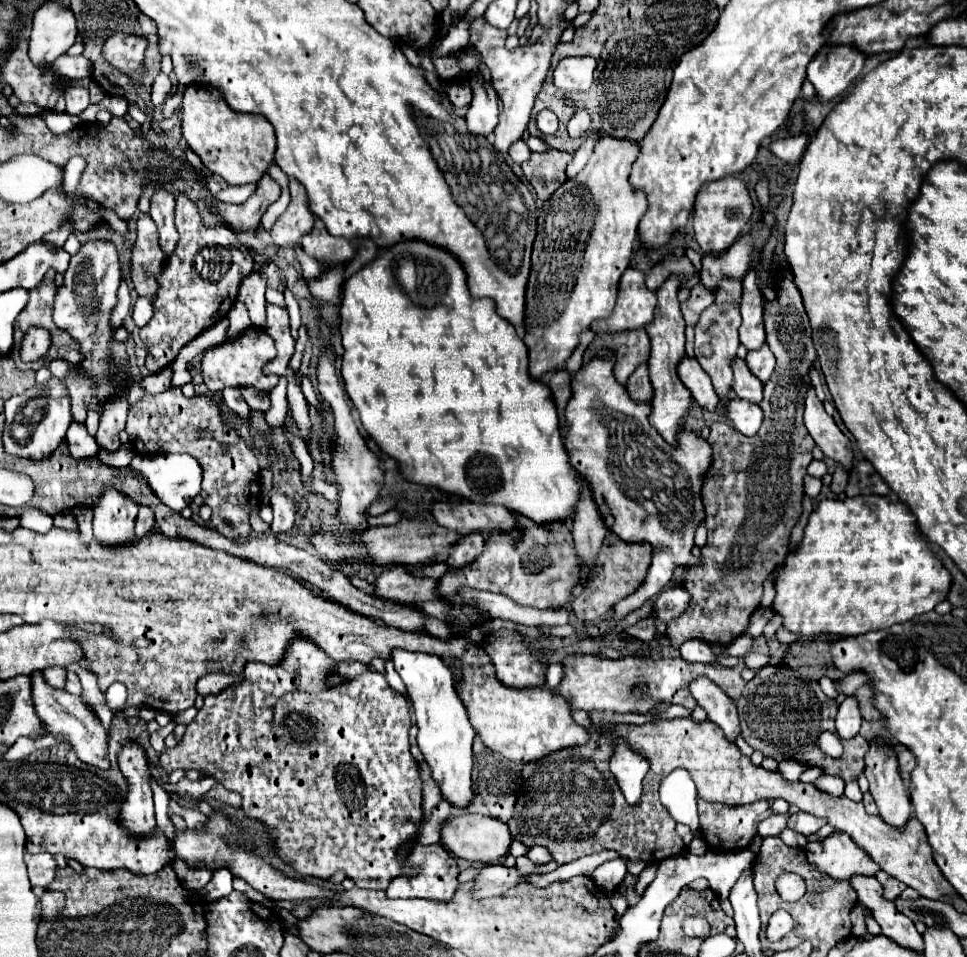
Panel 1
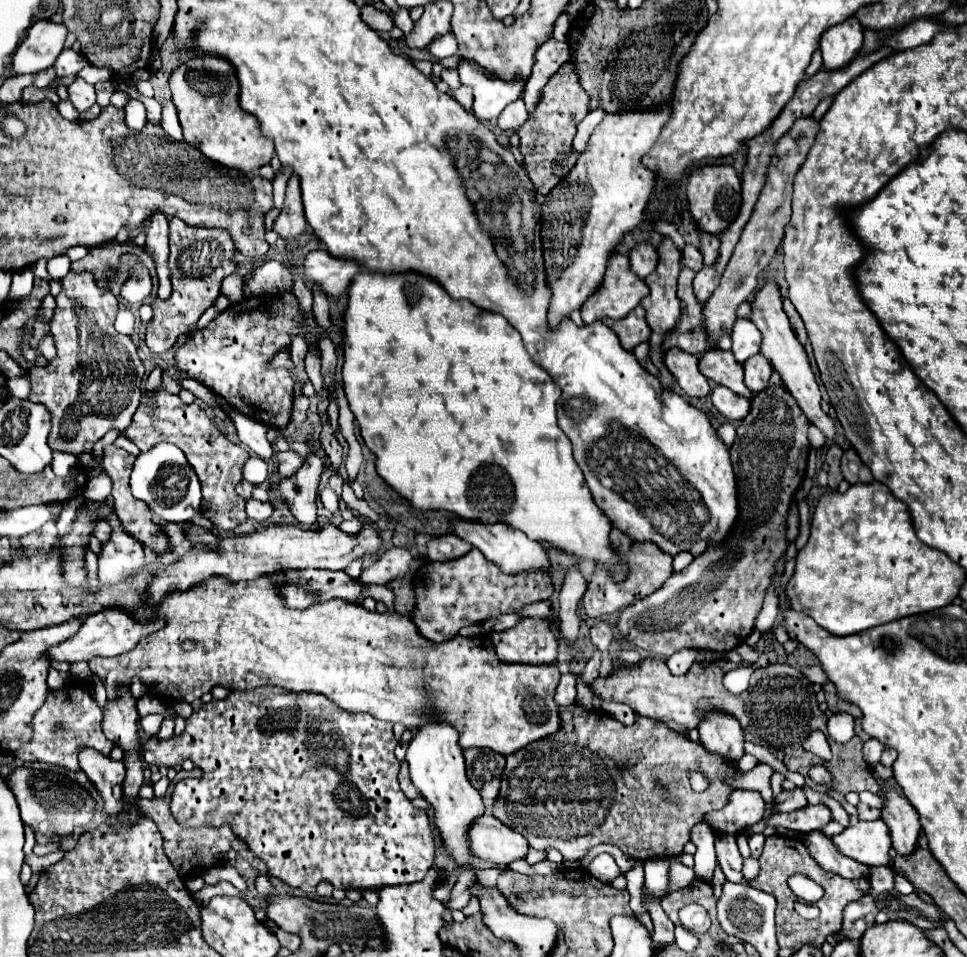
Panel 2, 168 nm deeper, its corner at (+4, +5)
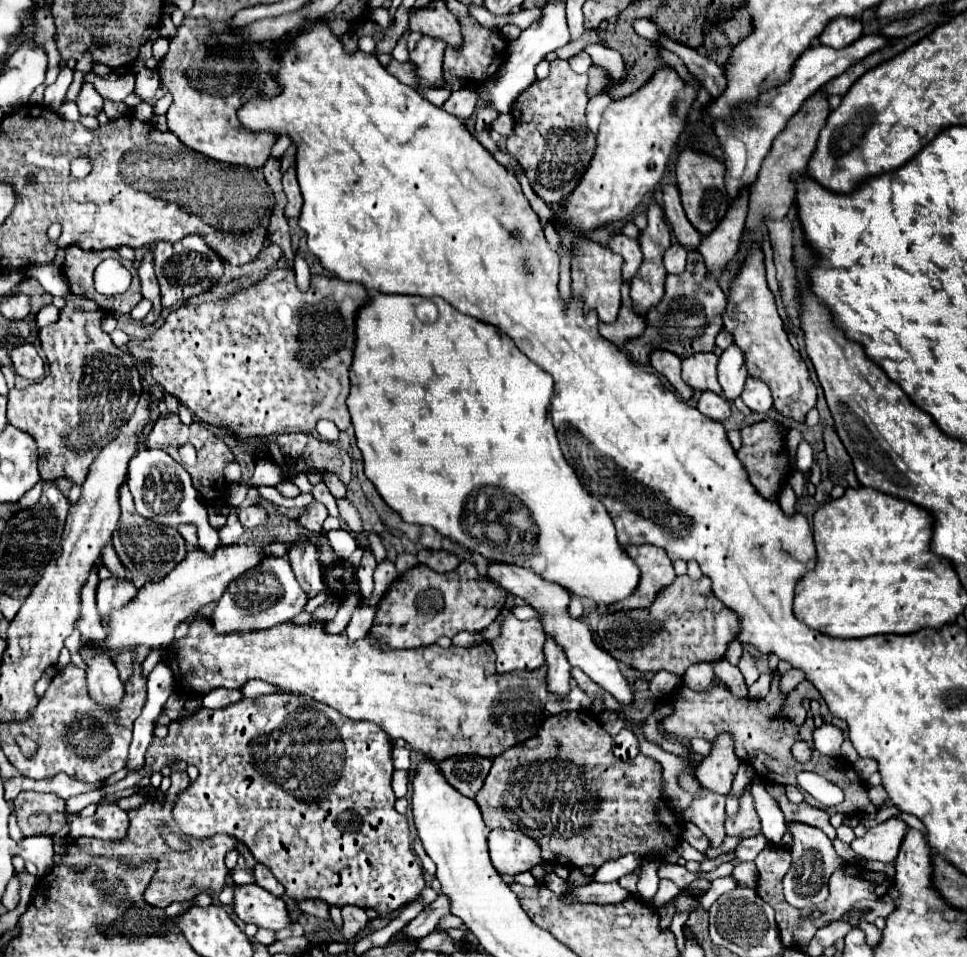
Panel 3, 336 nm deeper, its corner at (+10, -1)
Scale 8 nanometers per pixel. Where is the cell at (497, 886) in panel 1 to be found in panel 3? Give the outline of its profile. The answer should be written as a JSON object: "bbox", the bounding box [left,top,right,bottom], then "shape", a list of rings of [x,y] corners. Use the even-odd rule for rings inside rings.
{"bbox":[403,895,451,939],"shape":[[[439,895],[431,905],[427,905],[413,921],[409,921],[409,925],[403,927],[405,937],[419,937],[423,939],[427,933],[431,933],[439,921],[451,913],[451,901],[445,895]]]}

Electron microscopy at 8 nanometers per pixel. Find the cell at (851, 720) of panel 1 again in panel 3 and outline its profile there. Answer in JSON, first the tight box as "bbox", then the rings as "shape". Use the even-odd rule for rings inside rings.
{"bbox":[813,725,843,757],"shape":[[[821,725],[813,731],[813,745],[819,753],[827,757],[839,757],[841,755],[841,743],[843,743],[843,731],[835,725]]]}

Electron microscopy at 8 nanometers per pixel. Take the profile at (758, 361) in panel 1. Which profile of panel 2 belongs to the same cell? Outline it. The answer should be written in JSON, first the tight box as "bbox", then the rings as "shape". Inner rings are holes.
{"bbox":[743,353,773,393],"shape":[[[757,353],[751,359],[747,359],[743,369],[745,369],[745,385],[751,393],[759,393],[769,387],[769,379],[773,375],[773,369],[763,355]]]}

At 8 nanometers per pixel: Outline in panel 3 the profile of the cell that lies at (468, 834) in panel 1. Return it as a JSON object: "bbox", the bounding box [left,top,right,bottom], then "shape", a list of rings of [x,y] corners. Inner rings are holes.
{"bbox":[487,829,541,875],"shape":[[[493,829],[487,837],[487,845],[491,863],[501,875],[517,875],[541,863],[537,843],[523,833]]]}

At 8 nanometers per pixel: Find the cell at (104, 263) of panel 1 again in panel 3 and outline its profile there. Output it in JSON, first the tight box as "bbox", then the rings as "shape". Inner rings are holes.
{"bbox":[7,293,141,483],"shape":[[[75,293],[65,295],[65,305],[59,313],[59,319],[39,331],[39,341],[49,363],[49,375],[41,383],[33,383],[21,391],[9,391],[7,417],[13,425],[31,433],[31,437],[37,441],[39,473],[45,481],[69,477],[73,483],[83,483],[97,453],[121,433],[141,397],[141,379],[135,359],[125,347],[117,347],[101,329],[103,315],[105,311],[93,299]]]}

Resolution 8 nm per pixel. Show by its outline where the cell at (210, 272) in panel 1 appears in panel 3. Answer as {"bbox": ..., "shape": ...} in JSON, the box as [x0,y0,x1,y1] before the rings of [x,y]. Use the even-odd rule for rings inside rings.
{"bbox":[155,235,223,307],"shape":[[[187,235],[177,243],[159,241],[155,245],[155,273],[161,285],[163,307],[177,307],[189,297],[209,291],[217,283],[217,275],[223,275],[223,259],[205,245],[203,237]]]}

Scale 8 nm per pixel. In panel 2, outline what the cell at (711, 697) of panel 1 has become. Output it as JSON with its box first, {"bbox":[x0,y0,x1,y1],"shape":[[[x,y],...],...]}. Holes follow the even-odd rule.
{"bbox":[699,713,745,765],"shape":[[[707,713],[699,725],[699,735],[701,745],[709,753],[723,757],[729,765],[737,765],[745,755],[743,729],[739,721],[727,713]]]}

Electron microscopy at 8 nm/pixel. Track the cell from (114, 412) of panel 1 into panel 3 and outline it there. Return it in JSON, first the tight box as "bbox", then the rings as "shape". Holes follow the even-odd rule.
{"bbox":[113,483,187,585],"shape":[[[123,483],[119,489],[119,505],[121,505],[121,519],[119,519],[117,529],[113,531],[113,547],[121,563],[131,573],[137,573],[141,577],[137,581],[139,585],[143,585],[145,581],[159,581],[161,577],[165,577],[165,573],[169,573],[169,569],[173,569],[173,565],[185,559],[185,553],[187,553],[185,541],[181,539],[177,529],[165,527],[165,525],[153,525],[149,519],[141,517],[135,511],[133,497],[127,489],[127,483]]]}

